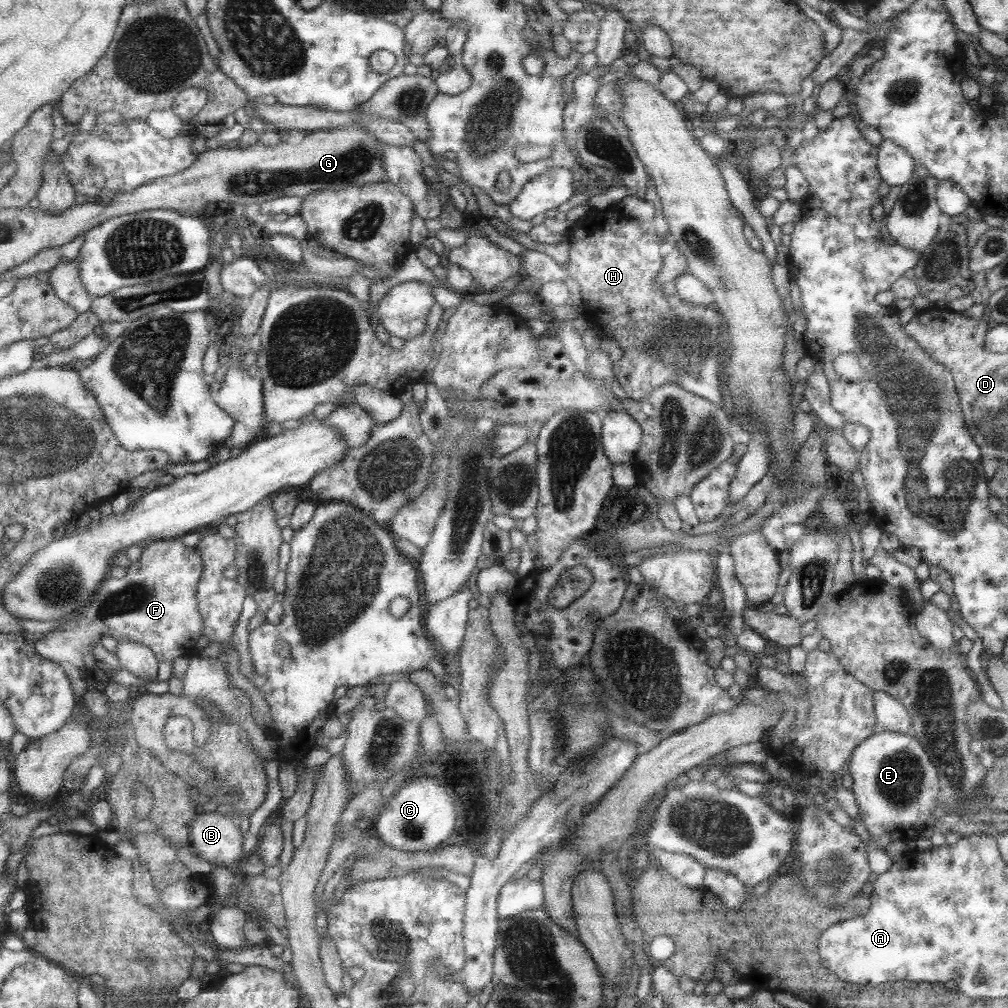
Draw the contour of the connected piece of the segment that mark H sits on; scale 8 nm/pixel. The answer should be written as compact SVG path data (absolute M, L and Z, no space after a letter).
M618 206L602 211L589 210L577 222L567 228L569 240L567 270L557 274L559 278L572 279L578 284L581 294L581 314L587 324L598 331L600 338L609 332L621 349L621 358L612 362L612 373L625 392L627 399L634 401L653 396L655 389L668 382L695 396L721 406L726 397L723 380L719 377L719 354L723 353L717 328L723 323L722 316L713 306L695 306L680 301L675 294L663 295L660 286L655 286L655 275L662 264L659 247L663 243L655 231L643 228L630 216L619 212Z

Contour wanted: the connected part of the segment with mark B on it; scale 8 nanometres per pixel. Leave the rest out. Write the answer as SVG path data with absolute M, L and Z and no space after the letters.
M199 813L191 824L191 849L214 865L229 866L243 856L243 832L230 814Z

